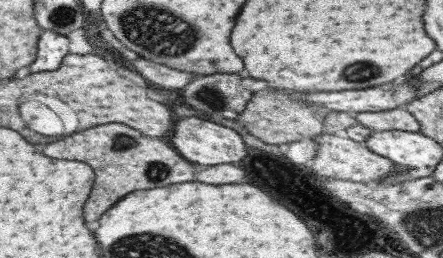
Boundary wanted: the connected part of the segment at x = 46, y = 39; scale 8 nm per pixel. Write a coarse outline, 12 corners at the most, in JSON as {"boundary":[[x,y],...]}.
{"boundary":[[42,31],[29,72],[55,70],[71,49],[67,37]]}

